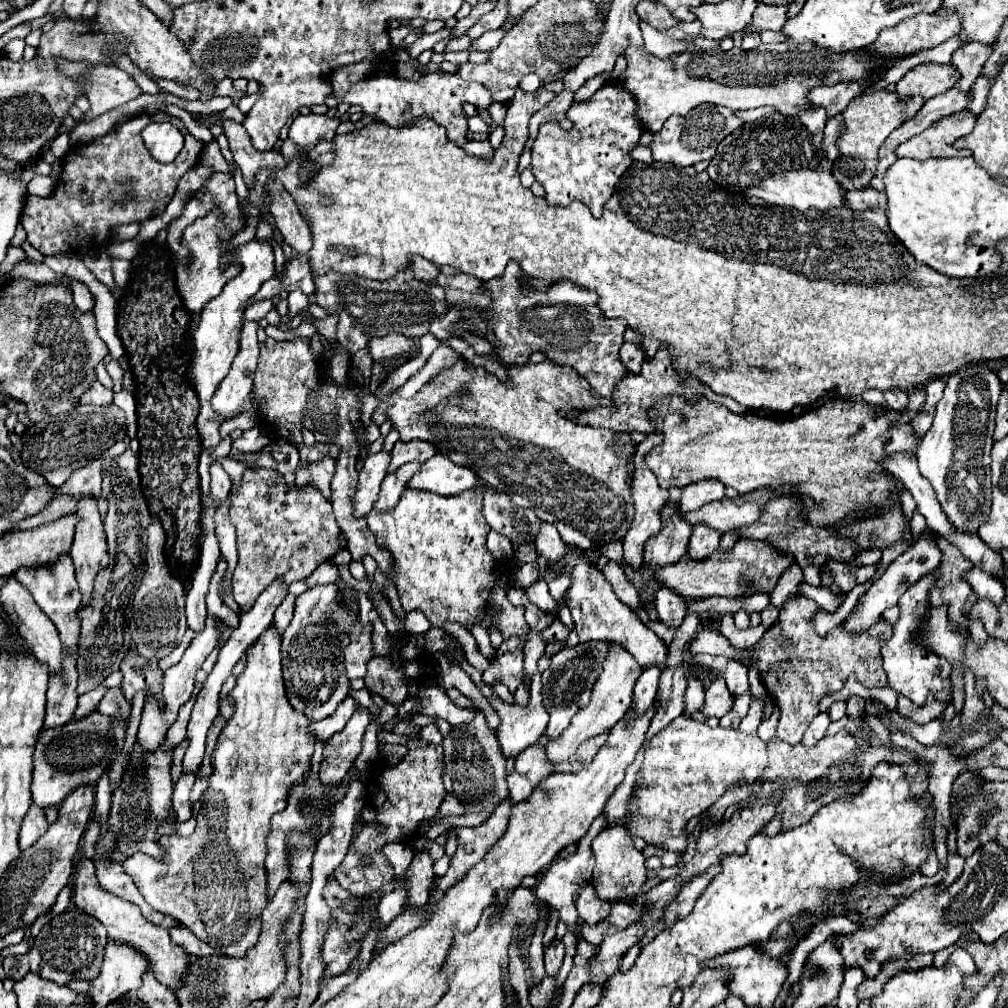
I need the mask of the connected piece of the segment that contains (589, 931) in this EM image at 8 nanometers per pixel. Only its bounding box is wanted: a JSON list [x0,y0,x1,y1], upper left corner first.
[576,921,610,945]

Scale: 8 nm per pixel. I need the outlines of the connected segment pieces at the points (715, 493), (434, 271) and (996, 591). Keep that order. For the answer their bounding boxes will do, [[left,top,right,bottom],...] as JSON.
[[680,481,724,511],[412,257,440,283],[964,567,1006,605]]

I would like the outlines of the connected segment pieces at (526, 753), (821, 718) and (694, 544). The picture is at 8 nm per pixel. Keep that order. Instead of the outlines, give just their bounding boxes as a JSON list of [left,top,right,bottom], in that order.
[[516,743,552,787],[802,713,830,747],[688,525,722,559]]

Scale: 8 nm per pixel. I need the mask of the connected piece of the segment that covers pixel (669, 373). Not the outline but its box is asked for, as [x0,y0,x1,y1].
[578,349,702,434]

